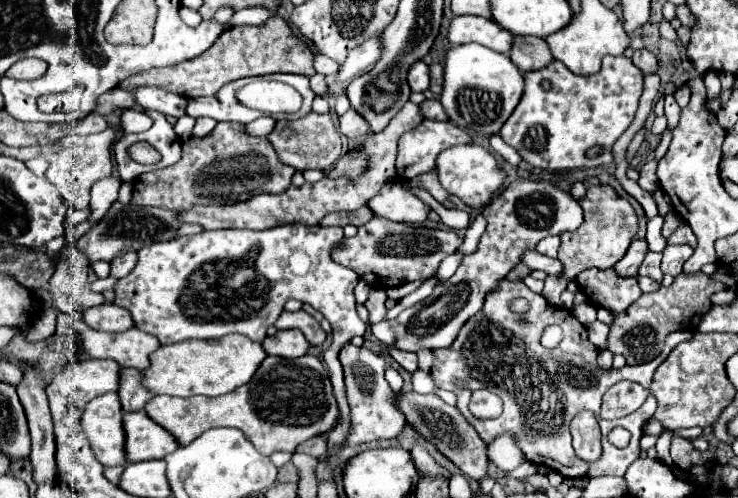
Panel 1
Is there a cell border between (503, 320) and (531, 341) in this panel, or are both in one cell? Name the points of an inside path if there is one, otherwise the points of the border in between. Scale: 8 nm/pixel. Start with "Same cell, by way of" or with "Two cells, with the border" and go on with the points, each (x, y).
Same cell, by way of (520, 332)

